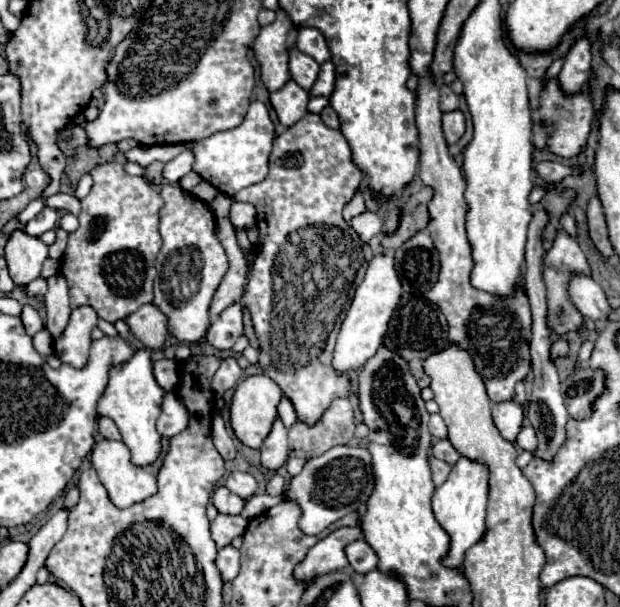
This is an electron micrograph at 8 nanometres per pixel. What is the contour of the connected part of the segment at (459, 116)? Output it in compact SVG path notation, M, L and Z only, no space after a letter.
M460 110L446 112L442 116L442 130L444 130L444 136L446 136L448 144L458 142L464 134L464 114Z

